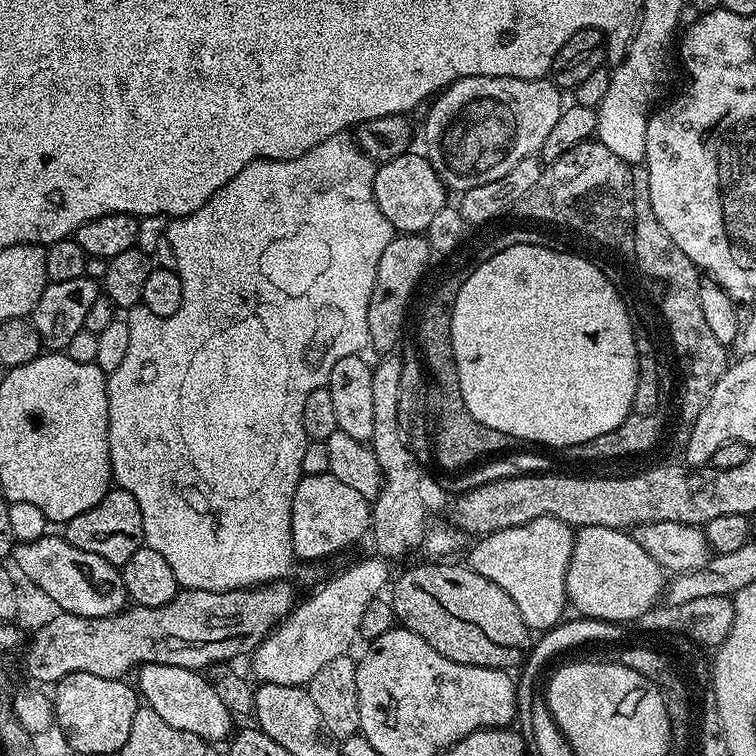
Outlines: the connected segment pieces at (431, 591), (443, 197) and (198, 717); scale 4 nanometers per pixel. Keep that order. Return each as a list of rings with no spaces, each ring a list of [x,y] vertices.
[[[428,562],[408,568],[391,585],[392,612],[399,623],[418,634],[438,654],[454,662],[483,668],[519,669],[534,643],[530,629],[518,614],[514,598],[482,578],[473,568],[456,562]]]
[[[409,150],[390,162],[379,165],[372,183],[374,198],[378,202],[378,210],[386,214],[386,222],[400,234],[427,233],[430,221],[449,203],[449,193],[440,180],[440,176],[429,162],[427,155]]]
[[[165,664],[139,665],[140,684],[138,692],[143,703],[158,714],[158,718],[170,722],[177,730],[190,730],[190,734],[198,734],[198,738],[209,742],[227,741],[233,735],[232,721],[234,715],[226,708],[225,702],[218,696],[218,691],[211,679],[197,674],[182,666],[166,666]]]

